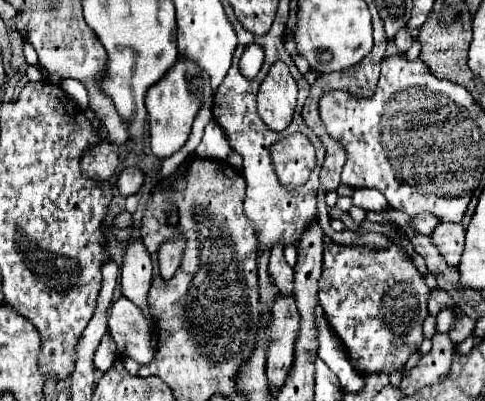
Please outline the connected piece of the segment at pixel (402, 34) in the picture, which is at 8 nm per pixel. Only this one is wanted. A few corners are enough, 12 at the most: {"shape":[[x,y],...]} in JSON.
{"shape":[[407,27],[395,35],[395,45],[401,53],[411,47],[413,35]]}

